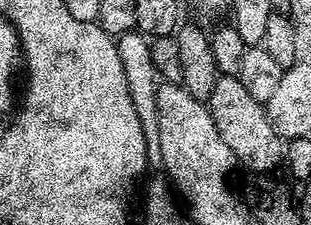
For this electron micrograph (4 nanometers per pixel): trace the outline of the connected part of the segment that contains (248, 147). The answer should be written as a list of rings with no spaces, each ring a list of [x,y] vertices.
[[[220,74],[217,86],[213,86],[213,94],[209,94],[205,103],[221,141],[229,146],[240,165],[244,164],[251,172],[267,172],[270,168],[280,167],[285,141],[273,130],[264,101],[253,98],[253,94],[241,86],[238,76]]]

